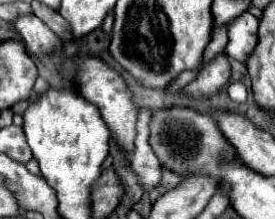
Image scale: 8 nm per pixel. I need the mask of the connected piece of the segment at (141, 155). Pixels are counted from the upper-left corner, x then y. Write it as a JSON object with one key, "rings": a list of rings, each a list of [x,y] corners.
{"rings":[[[142,109],[137,121],[137,135],[135,137],[135,151],[131,158],[132,166],[138,175],[139,184],[144,190],[142,198],[148,198],[150,190],[161,181],[160,165],[157,157],[149,145],[149,122],[151,113]]]}

